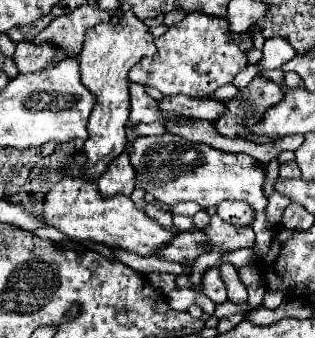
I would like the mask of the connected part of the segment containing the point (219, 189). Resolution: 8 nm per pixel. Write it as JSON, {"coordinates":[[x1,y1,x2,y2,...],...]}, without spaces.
{"coordinates":[[170,132,162,136,146,136,130,142,130,162,136,170,136,186,144,188,156,202,174,206,178,202,196,202,202,208,218,206,224,200,242,200,254,210,256,244,254,254,264,258,274,240,274,228,266,220,268,198,264,194,266,168,248,154,230,154,208,144,190,142]]}

